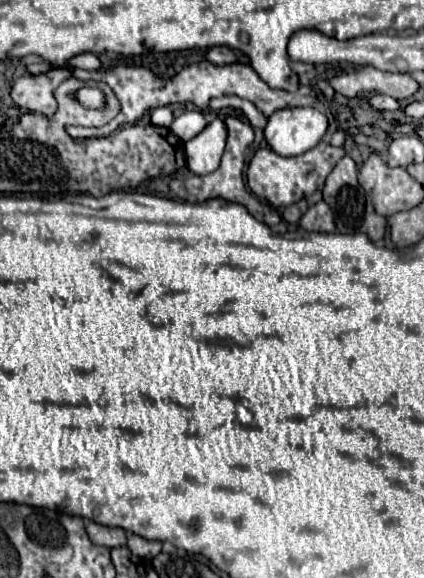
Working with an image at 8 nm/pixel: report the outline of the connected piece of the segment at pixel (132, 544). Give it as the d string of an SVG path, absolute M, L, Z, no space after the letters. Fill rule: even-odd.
M128 533L128 549L138 557L154 559L160 553L162 543L160 541L148 541L148 539L142 539L142 537L134 535L134 533Z

